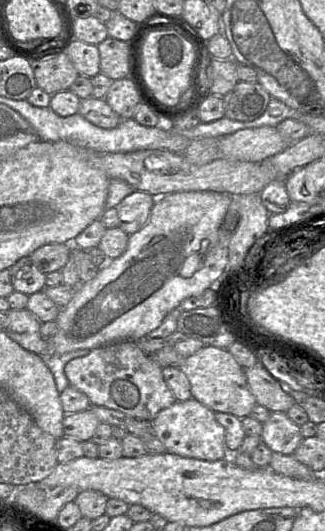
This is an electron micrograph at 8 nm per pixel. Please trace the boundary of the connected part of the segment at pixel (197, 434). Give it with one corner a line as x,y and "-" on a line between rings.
194,398
175,401
161,410
151,424
153,434
168,453
205,461
217,461
230,455
226,448
225,430
216,420
214,412

